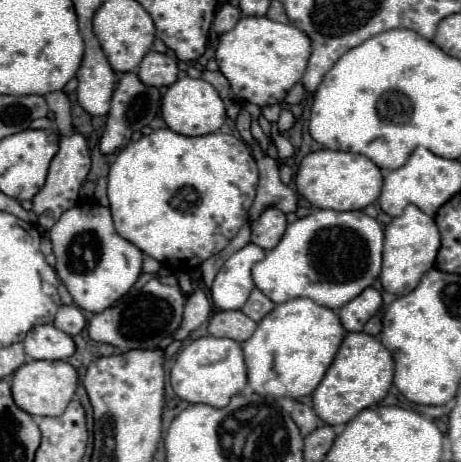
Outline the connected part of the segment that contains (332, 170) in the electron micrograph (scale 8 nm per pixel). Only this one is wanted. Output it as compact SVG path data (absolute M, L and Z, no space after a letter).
M319 149L303 157L295 175L297 193L301 197L305 197L311 205L333 211L365 209L369 203L377 201L381 193L381 183L383 183L381 169L373 161L369 161L363 155L331 151L331 149Z

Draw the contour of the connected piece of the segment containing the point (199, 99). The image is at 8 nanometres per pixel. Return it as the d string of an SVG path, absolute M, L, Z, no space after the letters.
M181 77L173 85L167 87L167 93L163 95L161 101L161 115L163 121L167 123L169 129L181 135L207 135L217 131L223 121L227 119L225 115L225 105L213 85L209 85L203 79L191 79L191 77Z

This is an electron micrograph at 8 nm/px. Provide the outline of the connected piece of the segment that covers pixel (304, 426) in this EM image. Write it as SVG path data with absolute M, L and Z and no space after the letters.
M295 403L295 409L293 409L291 417L293 417L293 421L299 425L299 431L301 431L303 437L309 435L309 433L319 425L315 411L313 411L311 407L303 405L303 403Z

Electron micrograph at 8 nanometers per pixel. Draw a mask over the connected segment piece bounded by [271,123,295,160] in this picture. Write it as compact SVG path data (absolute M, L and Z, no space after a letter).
M271 123L271 135L280 159L287 159L294 154L294 147L283 134L279 133L277 123Z

